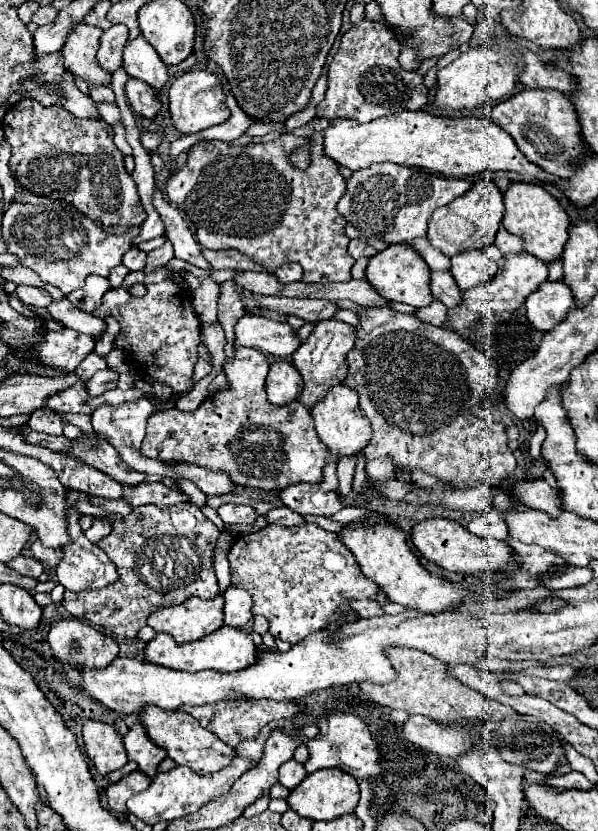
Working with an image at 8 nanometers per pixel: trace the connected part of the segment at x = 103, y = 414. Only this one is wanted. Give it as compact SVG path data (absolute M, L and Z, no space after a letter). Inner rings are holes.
M140 399L140 401L136 401L136 403L124 403L124 405L120 405L120 407L96 407L96 411L92 413L92 427L94 427L94 431L96 433L102 433L106 439L108 439L108 443L112 443L118 451L120 451L120 457L122 457L122 461L128 465L128 467L132 467L134 471L140 471L140 473L146 473L146 475L162 475L162 477L170 477L170 479L176 480L184 493L190 496L190 500L195 505L201 509L204 505L206 505L206 495L193 483L189 482L176 474L170 467L166 467L164 463L160 463L160 461L152 461L152 459L146 459L146 457L142 457L140 455L140 443L142 443L142 439L144 439L144 429L146 429L146 421L148 421L148 417L154 413L154 411L158 411L156 409L156 405L150 401L150 399Z

